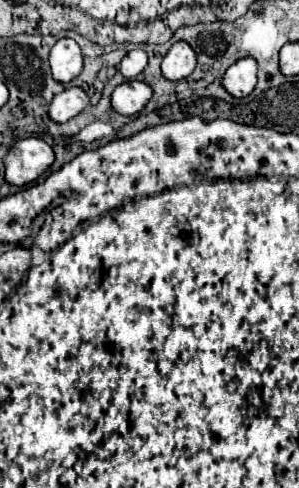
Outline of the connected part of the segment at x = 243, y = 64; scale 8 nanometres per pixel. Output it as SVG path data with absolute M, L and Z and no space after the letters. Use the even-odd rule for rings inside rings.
M243 57L231 65L223 77L223 87L233 97L247 97L257 85L257 61L253 57Z

